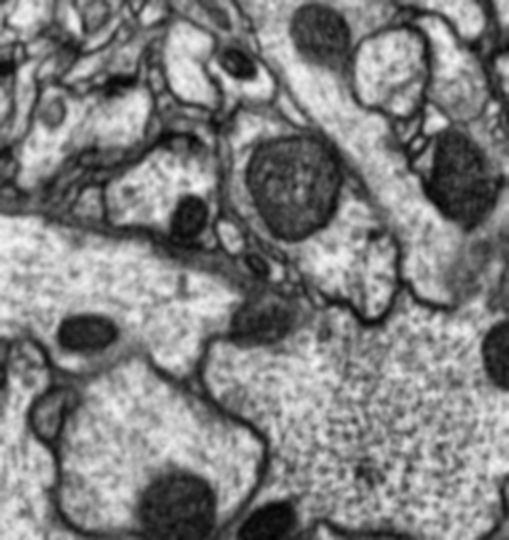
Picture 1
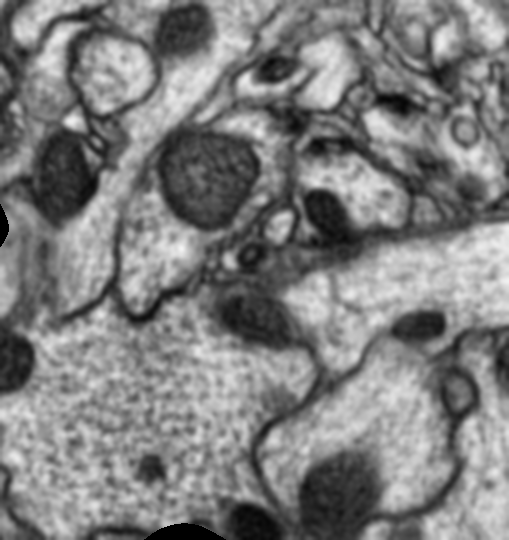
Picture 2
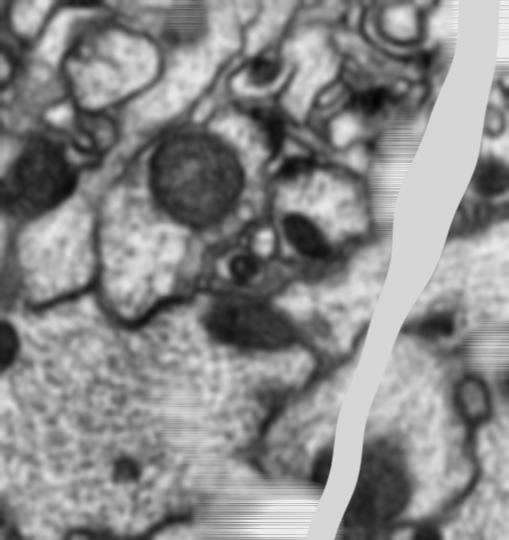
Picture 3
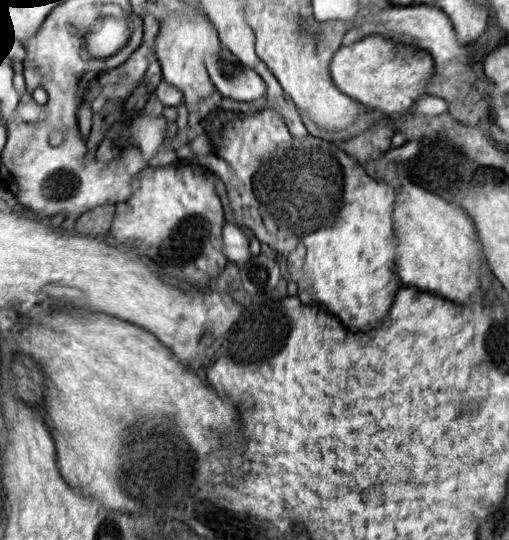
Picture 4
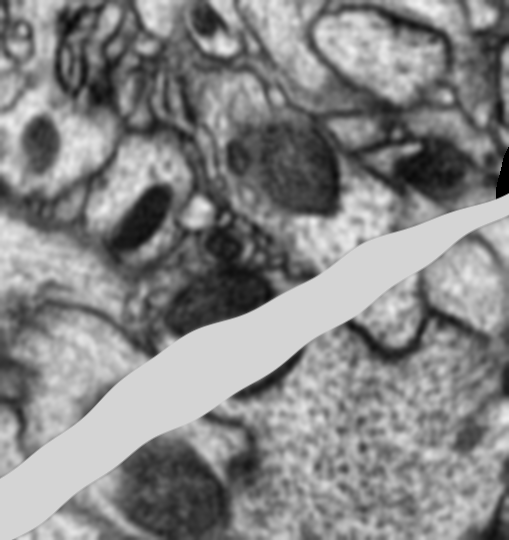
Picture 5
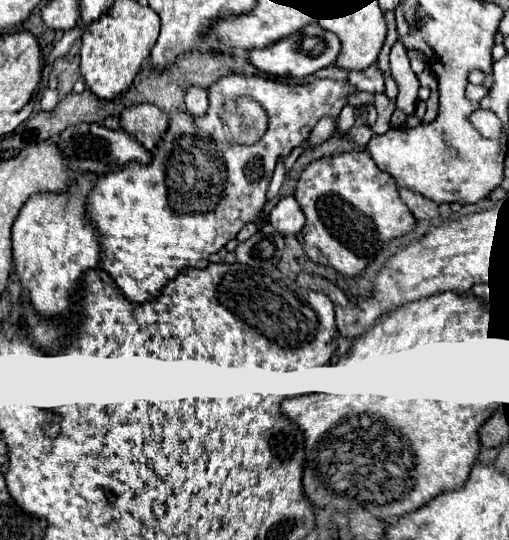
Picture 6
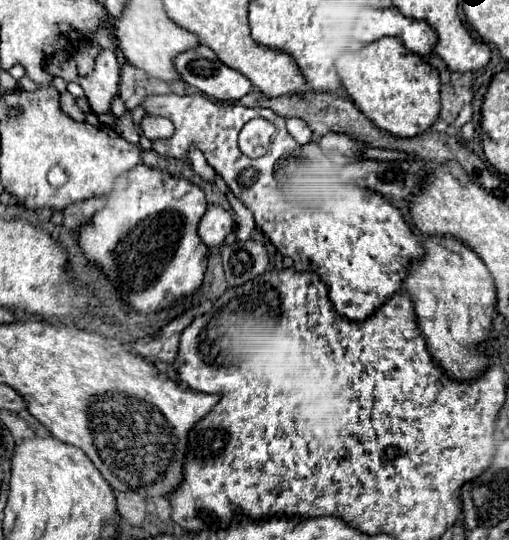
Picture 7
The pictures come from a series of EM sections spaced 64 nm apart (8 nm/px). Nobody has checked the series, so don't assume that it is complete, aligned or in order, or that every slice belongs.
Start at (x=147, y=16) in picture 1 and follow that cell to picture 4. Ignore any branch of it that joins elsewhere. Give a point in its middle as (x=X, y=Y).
(x=136, y=66)

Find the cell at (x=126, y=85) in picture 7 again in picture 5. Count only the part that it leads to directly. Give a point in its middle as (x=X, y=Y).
(x=144, y=44)

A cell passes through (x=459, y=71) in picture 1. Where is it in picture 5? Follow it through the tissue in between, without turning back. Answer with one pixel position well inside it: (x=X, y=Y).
(x=426, y=8)

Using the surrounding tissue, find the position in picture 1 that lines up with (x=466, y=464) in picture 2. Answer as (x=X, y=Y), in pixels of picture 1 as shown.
(x=42, y=492)

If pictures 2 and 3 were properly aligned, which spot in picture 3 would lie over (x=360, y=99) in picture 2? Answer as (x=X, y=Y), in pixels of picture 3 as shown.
(x=331, y=103)

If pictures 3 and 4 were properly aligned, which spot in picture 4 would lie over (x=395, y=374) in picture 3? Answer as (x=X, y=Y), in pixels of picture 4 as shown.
(x=142, y=369)

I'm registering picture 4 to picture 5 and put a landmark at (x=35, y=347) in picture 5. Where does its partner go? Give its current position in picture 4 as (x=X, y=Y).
(x=32, y=338)

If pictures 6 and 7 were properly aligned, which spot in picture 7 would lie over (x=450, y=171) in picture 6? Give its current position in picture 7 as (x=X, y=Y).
(x=55, y=168)

